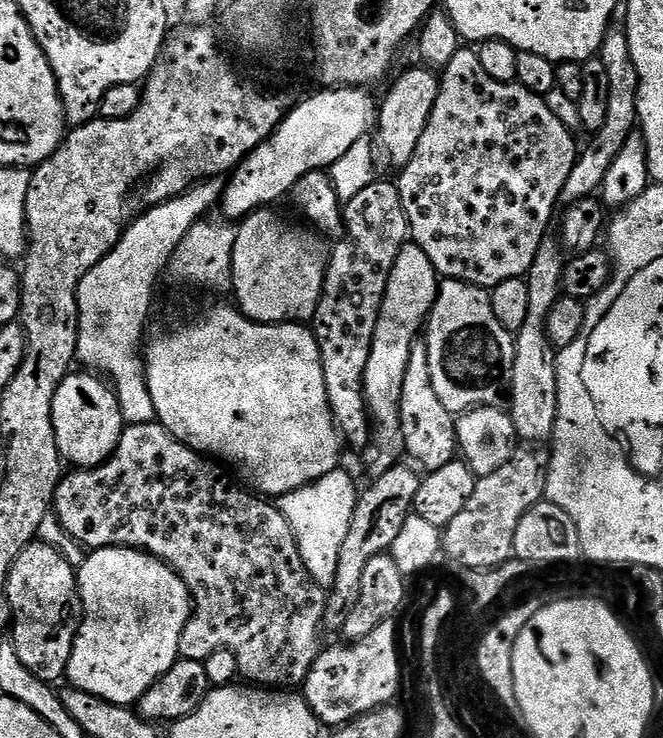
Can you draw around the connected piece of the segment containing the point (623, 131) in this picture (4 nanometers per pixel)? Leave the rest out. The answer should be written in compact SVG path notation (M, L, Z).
M609 27L604 35L598 58L606 66L606 74L610 77L610 99L606 105L606 122L602 122L602 130L591 133L588 145L583 145L582 151L577 155L574 170L570 170L570 178L566 178L564 196L569 201L579 202L585 198L592 198L603 189L606 170L610 170L610 162L618 156L618 150L630 138L630 134L637 131L638 117L636 115L636 95L640 79L638 70L634 66L634 58L630 58L630 42L628 33L623 27Z

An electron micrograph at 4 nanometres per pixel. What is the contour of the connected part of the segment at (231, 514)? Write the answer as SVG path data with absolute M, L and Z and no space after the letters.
M158 422L154 424L130 424L120 436L120 445L113 452L105 464L97 468L87 470L72 470L61 479L56 487L56 493L52 499L52 511L62 522L66 534L74 538L86 550L98 548L136 548L140 552L146 552L150 556L156 556L163 564L168 564L187 582L192 590L192 616L186 622L180 639L180 655L186 660L205 661L216 652L232 652L238 662L238 673L245 676L247 683L252 686L263 686L269 690L296 690L303 685L304 680L310 674L314 662L320 656L322 643L320 644L320 632L322 633L322 621L326 596L323 591L314 591L312 575L306 570L302 562L302 554L296 545L294 534L290 530L290 522L280 513L279 507L243 487L231 484L226 477L220 476L221 469L211 459L205 458L201 453L182 443L174 434L162 427Z

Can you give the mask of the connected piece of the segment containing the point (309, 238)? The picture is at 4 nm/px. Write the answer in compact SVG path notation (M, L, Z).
M276 210L253 212L252 215L245 216L236 228L230 285L231 291L236 291L235 303L249 320L256 320L260 324L311 321L318 302L324 294L325 241L311 227L299 228L298 225L283 220L278 213L272 211Z

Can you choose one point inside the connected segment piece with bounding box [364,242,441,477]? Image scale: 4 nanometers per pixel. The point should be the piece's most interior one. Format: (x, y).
(411, 290)

